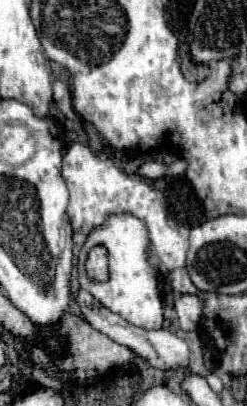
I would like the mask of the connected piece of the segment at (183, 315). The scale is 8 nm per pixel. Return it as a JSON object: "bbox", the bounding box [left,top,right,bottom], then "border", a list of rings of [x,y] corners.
{"bbox":[176,294,202,330],"border":[[[192,294],[176,296],[176,312],[178,312],[178,322],[182,330],[196,330],[200,320],[200,308],[202,308],[202,302],[198,296],[192,296]]]}

